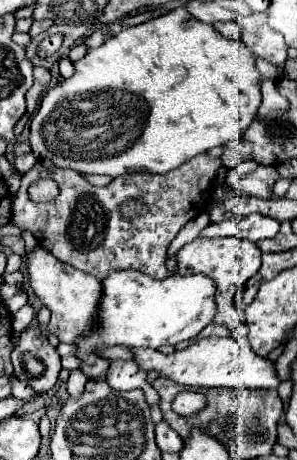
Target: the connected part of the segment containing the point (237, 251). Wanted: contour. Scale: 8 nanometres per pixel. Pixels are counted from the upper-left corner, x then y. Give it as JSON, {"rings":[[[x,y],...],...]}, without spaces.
{"rings":[[[198,237],[192,243],[186,243],[178,251],[178,273],[180,275],[202,273],[202,275],[208,275],[210,279],[214,279],[216,291],[218,291],[218,297],[216,297],[218,313],[214,315],[212,321],[218,325],[224,325],[226,329],[232,331],[244,319],[244,311],[234,307],[234,295],[244,289],[246,281],[252,275],[256,275],[256,271],[260,269],[260,259],[262,259],[262,251],[248,239],[236,239],[236,237],[206,239],[206,237]]]}

